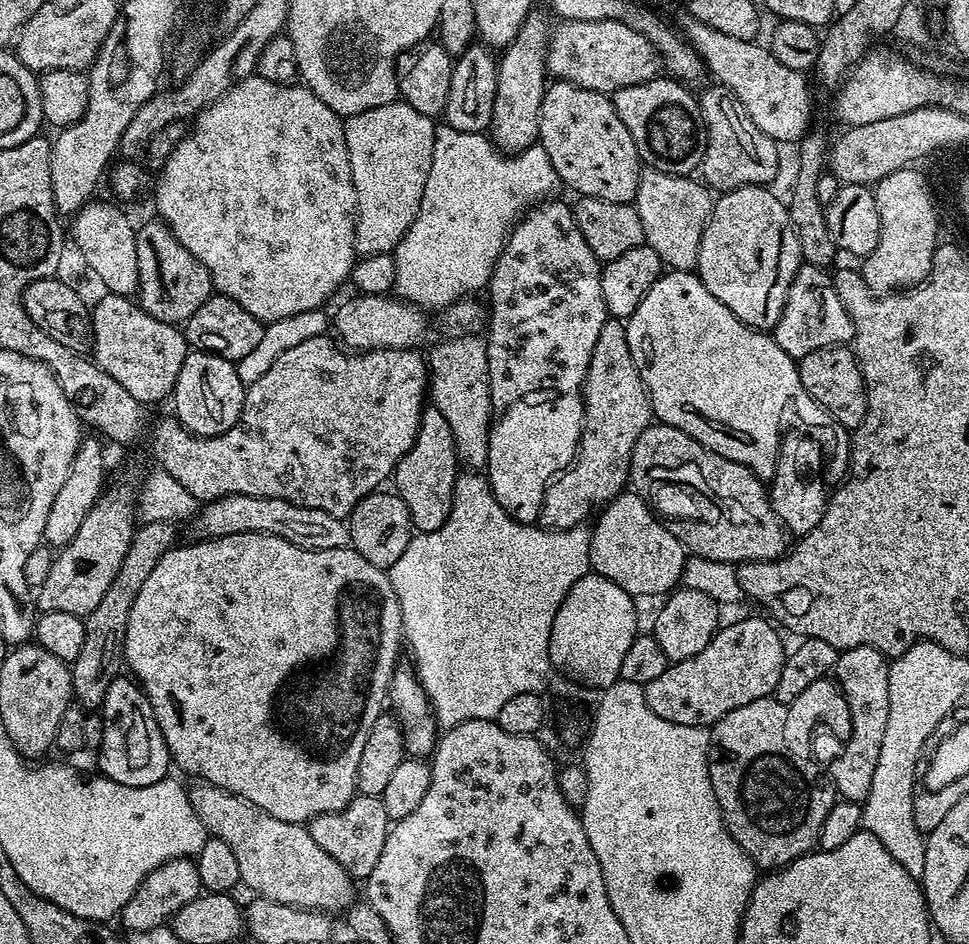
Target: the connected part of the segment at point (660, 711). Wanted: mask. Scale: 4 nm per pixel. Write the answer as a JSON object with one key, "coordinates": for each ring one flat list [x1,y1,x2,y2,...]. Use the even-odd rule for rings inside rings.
{"coordinates":[[748,616,745,620,734,621,733,624,725,623,717,631,710,646,706,646,706,650,694,654,694,658,669,663,659,678,654,678,654,682,644,685,646,706,650,706,650,710,654,710,658,718,666,718,666,722,678,722,678,726,711,729,712,725,730,714,730,710,738,710,738,706,746,706,750,702,758,702,758,698,773,695,778,686,778,678,782,678,786,647,784,648,783,642,780,641,781,633,777,625,771,619,760,616]]}

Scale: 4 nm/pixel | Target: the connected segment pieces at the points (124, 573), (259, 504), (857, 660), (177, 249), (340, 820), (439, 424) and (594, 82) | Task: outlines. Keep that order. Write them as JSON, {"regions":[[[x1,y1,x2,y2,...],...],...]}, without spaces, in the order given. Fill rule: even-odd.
{"regions":[[[173,522,141,523,132,535,130,550,126,550,122,566,118,566,118,574,114,574,114,582,110,582,106,594,102,594,102,602,98,602,98,606,94,606,94,610,84,620,86,639,82,641,82,654,78,654,70,667,73,697,85,709,99,709,106,698,106,690,110,690,110,682,121,675,126,622,130,622,134,598,138,598,138,590,142,590,146,578,150,578,154,566,158,566,158,558,162,558,162,554,166,554,177,543,176,528]],[[246,494,223,496,217,500,207,501,199,509,194,524,200,527,199,535,204,538,253,532,286,538,286,542,294,542,294,546,314,550,347,548,350,544,348,526,344,520,334,518,334,514,326,514,326,510,310,510,306,506,294,506,282,498,247,496]],[[854,646,843,649,837,655,834,677,838,683,839,691,844,693,846,706,850,706,850,722,852,728,843,741,844,749,840,757,832,764,830,779,832,787,845,800,863,802,868,799,870,786,874,783,874,766,878,766,878,753,882,750,882,737,886,734,886,718,890,714,890,682,888,681,888,666,890,660,884,653,874,650,870,646]],[[159,218,136,228,138,242,138,303,154,318,167,324,183,325,214,295,212,275,186,246,176,233]],[[357,794,342,810,316,816,308,821,306,827,310,838,314,838,330,858,339,862,357,881,364,882,378,863,382,846,386,846,390,821,380,797]],[[433,406,425,407,420,416,420,429,416,435,414,446,396,464,394,473,394,491,406,502,406,510,410,510,413,529,417,533,438,530,452,509,454,482,458,475,458,459,456,444,450,425,442,414]],[[565,20,555,25,548,42,548,71,556,80,569,80,586,90,615,94,626,86,657,79,662,72,662,57,645,36,630,30,620,20]]]}

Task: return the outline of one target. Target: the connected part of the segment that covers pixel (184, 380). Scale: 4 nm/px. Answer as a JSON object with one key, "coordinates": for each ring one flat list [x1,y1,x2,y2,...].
{"coordinates":[[192,350,182,362,182,370,178,370,178,382,170,400,176,403,174,416,182,427,195,436,217,436,238,422,245,391,233,361,213,352]]}

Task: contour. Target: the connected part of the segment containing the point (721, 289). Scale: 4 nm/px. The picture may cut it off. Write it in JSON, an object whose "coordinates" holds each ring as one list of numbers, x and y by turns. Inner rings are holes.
{"coordinates":[[747,184,715,197,712,213,702,230,694,269,706,290,710,290,734,318,767,333,771,333,782,318,794,274,798,274,802,263,798,234,794,234,788,205,772,190,768,186]]}

